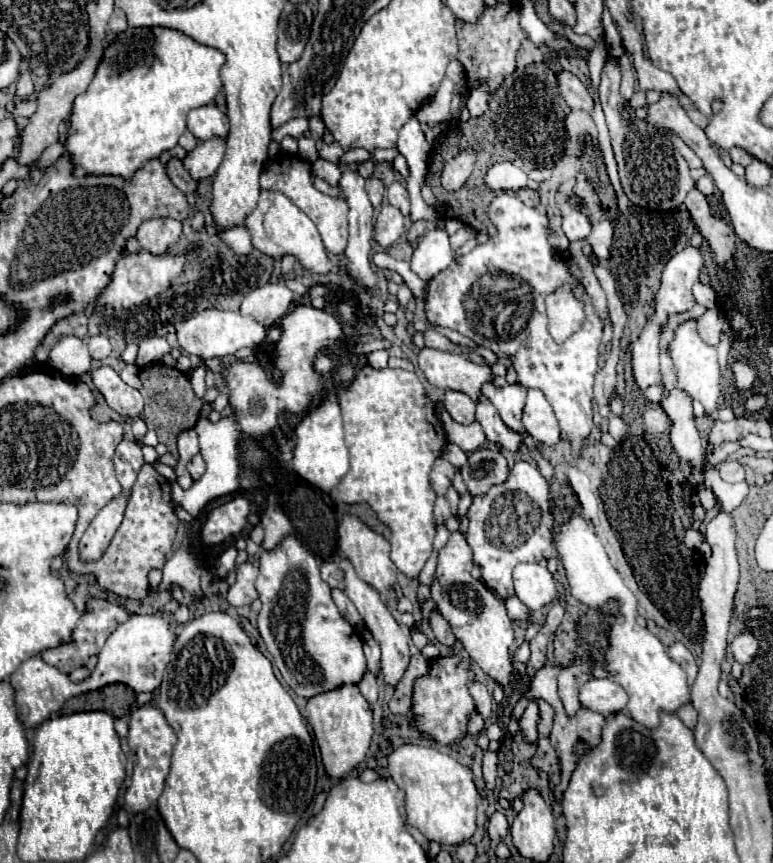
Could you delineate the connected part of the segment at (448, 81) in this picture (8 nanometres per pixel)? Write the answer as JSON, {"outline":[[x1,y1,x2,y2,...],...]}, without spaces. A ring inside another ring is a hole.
{"outline":[[453,60,449,66,447,66,447,74,437,90,437,94,433,96,431,104,423,104,419,110,417,110,417,118,419,122,427,122,427,124,439,124,439,122,445,122,449,118,449,104,451,104,451,96,453,96,453,90,455,90,455,82,457,82,457,76,463,76,465,70,461,66,459,60]]}

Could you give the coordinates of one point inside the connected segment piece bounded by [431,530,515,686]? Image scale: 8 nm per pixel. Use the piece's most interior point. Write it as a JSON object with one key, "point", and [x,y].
{"point":[477,617]}

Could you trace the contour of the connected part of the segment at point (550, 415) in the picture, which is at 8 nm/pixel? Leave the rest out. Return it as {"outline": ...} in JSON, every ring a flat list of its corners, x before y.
{"outline":[[539,390,527,392,527,404,523,410,523,426,525,426,525,432,533,440,537,440,545,446,555,446,561,440,559,420,555,416,551,404]]}

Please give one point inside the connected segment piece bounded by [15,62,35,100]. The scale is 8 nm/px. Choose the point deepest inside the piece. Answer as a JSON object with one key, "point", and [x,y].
{"point":[25,89]}

